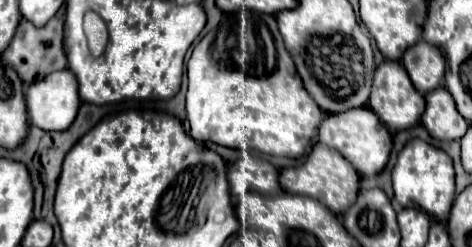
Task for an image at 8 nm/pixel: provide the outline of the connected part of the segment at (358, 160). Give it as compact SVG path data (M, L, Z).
M352 108L352 112L330 114L318 128L318 142L338 150L362 176L376 176L384 170L392 150L392 136L370 108Z

